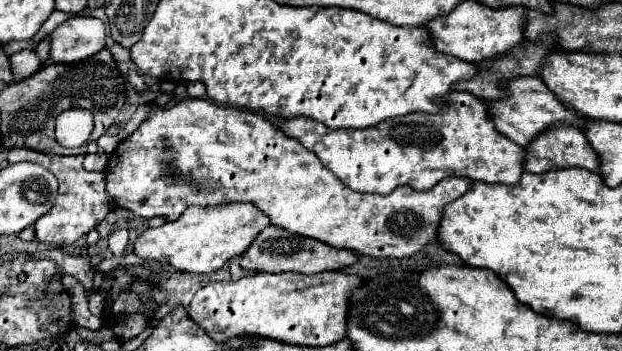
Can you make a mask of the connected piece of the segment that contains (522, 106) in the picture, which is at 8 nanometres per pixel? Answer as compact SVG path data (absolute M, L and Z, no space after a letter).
M521 76L521 78L507 82L505 88L507 88L507 98L499 100L499 102L489 102L489 108L491 108L489 112L491 112L499 132L505 134L509 140L513 140L519 146L529 146L539 134L543 134L551 126L569 124L569 126L585 132L587 124L591 122L589 118L579 116L577 110L559 102L559 98L545 86L545 82L541 78Z

